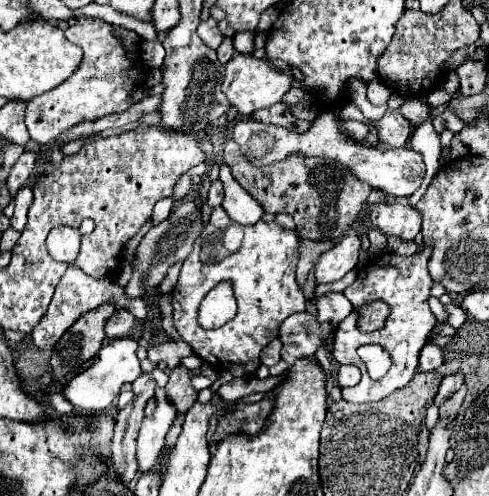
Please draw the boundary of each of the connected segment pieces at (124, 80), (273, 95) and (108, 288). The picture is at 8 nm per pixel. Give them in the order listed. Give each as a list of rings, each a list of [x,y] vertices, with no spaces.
[[[79,17],[77,25],[65,31],[65,37],[83,49],[83,59],[69,79],[27,103],[25,125],[31,139],[37,143],[53,143],[65,127],[73,127],[83,119],[93,121],[129,109],[133,105],[129,91],[141,83],[141,71],[145,71],[143,63],[135,63],[127,57],[121,41],[101,19]]]
[[[235,53],[233,59],[227,63],[227,73],[223,79],[223,93],[227,95],[229,103],[233,107],[237,107],[237,111],[241,115],[251,115],[257,109],[263,107],[271,107],[275,103],[281,101],[281,97],[287,93],[287,89],[291,87],[291,75],[277,69],[275,65],[255,59],[253,55],[243,55],[243,53]]]
[[[71,265],[65,275],[61,277],[61,287],[55,289],[55,295],[51,299],[51,305],[47,309],[47,315],[37,323],[35,331],[31,333],[35,345],[39,349],[53,349],[57,345],[57,341],[61,339],[61,335],[67,331],[67,327],[71,327],[71,323],[77,321],[79,315],[83,315],[85,311],[89,309],[95,309],[97,305],[101,305],[103,301],[107,299],[115,299],[115,305],[121,305],[121,307],[131,307],[131,311],[135,311],[135,317],[137,319],[145,319],[149,326],[152,326],[152,321],[148,318],[147,303],[145,299],[125,299],[125,293],[123,293],[123,287],[119,287],[115,281],[111,279],[95,279],[91,275],[87,275],[85,271],[81,271],[79,267]]]

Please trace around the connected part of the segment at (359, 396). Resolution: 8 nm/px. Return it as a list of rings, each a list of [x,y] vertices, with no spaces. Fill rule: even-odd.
[[[423,249],[417,255],[411,257],[401,257],[395,253],[385,253],[377,259],[373,259],[369,265],[365,265],[359,271],[359,279],[355,279],[353,285],[349,285],[343,293],[345,297],[351,301],[353,309],[361,309],[363,305],[371,303],[371,301],[383,301],[389,305],[391,313],[385,319],[385,325],[377,331],[373,331],[373,335],[359,335],[359,327],[355,325],[359,321],[359,315],[353,311],[347,319],[343,319],[337,327],[335,333],[335,345],[333,345],[333,357],[339,363],[351,363],[357,365],[363,373],[361,381],[355,387],[343,389],[343,399],[349,403],[373,403],[379,399],[385,399],[387,395],[391,395],[393,391],[397,391],[399,387],[405,387],[415,371],[417,371],[417,357],[419,351],[423,347],[423,343],[427,343],[429,333],[435,325],[435,315],[431,313],[429,305],[425,303],[429,299],[429,289],[433,285],[433,279],[427,271],[427,261],[429,261],[431,249]],[[365,343],[377,343],[381,345],[385,351],[389,351],[391,357],[391,369],[379,379],[373,381],[367,371],[363,361],[357,355],[357,347],[365,345]]]

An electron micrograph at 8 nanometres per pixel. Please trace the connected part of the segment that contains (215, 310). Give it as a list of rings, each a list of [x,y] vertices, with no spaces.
[[[231,281],[215,285],[199,307],[199,325],[203,329],[217,329],[237,315],[237,301]]]

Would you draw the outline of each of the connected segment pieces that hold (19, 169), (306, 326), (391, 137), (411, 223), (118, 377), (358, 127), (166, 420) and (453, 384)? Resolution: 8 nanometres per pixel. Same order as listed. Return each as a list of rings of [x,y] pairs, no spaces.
[[[25,151],[25,153],[17,159],[17,163],[13,165],[13,171],[9,173],[9,179],[7,179],[7,189],[9,189],[9,195],[11,195],[11,197],[15,197],[17,191],[27,185],[33,167],[35,167],[35,153]]]
[[[303,311],[287,317],[281,323],[281,359],[293,365],[299,357],[313,357],[321,347],[321,325],[315,315]]]
[[[399,109],[392,112],[388,110],[379,121],[375,121],[373,124],[378,131],[379,139],[385,141],[391,148],[403,147],[407,137],[411,135],[411,125],[399,113]]]
[[[379,203],[371,205],[369,223],[383,231],[385,237],[399,237],[403,241],[413,241],[421,229],[421,215],[413,211],[407,203]]]
[[[131,337],[125,339],[113,339],[111,343],[101,347],[95,363],[85,369],[83,373],[75,375],[71,381],[67,381],[61,389],[61,395],[75,407],[75,411],[83,411],[83,413],[101,413],[105,411],[113,399],[119,395],[121,385],[127,381],[135,381],[143,371],[141,371],[141,363],[135,355],[137,349],[137,341]]]
[[[348,120],[339,122],[339,127],[343,129],[343,131],[347,131],[349,135],[355,137],[357,141],[363,142],[367,134],[369,133],[369,127],[361,122]]]
[[[157,386],[157,409],[151,417],[145,417],[137,437],[137,465],[139,473],[145,475],[155,469],[161,449],[165,445],[165,435],[175,419],[175,409],[167,403],[164,389]]]
[[[451,375],[451,377],[445,377],[443,383],[441,383],[441,389],[435,397],[435,405],[441,407],[449,397],[453,397],[459,389],[463,387],[463,377],[461,375]]]

